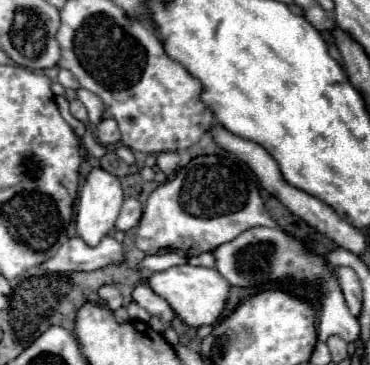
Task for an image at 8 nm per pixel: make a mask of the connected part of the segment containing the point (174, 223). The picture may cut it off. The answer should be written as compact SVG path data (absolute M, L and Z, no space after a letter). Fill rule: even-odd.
M202 155L194 157L186 167L178 169L174 179L168 179L150 193L138 223L136 245L146 255L178 251L194 257L258 225L278 227L264 207L256 177L250 177L248 165L222 155Z

